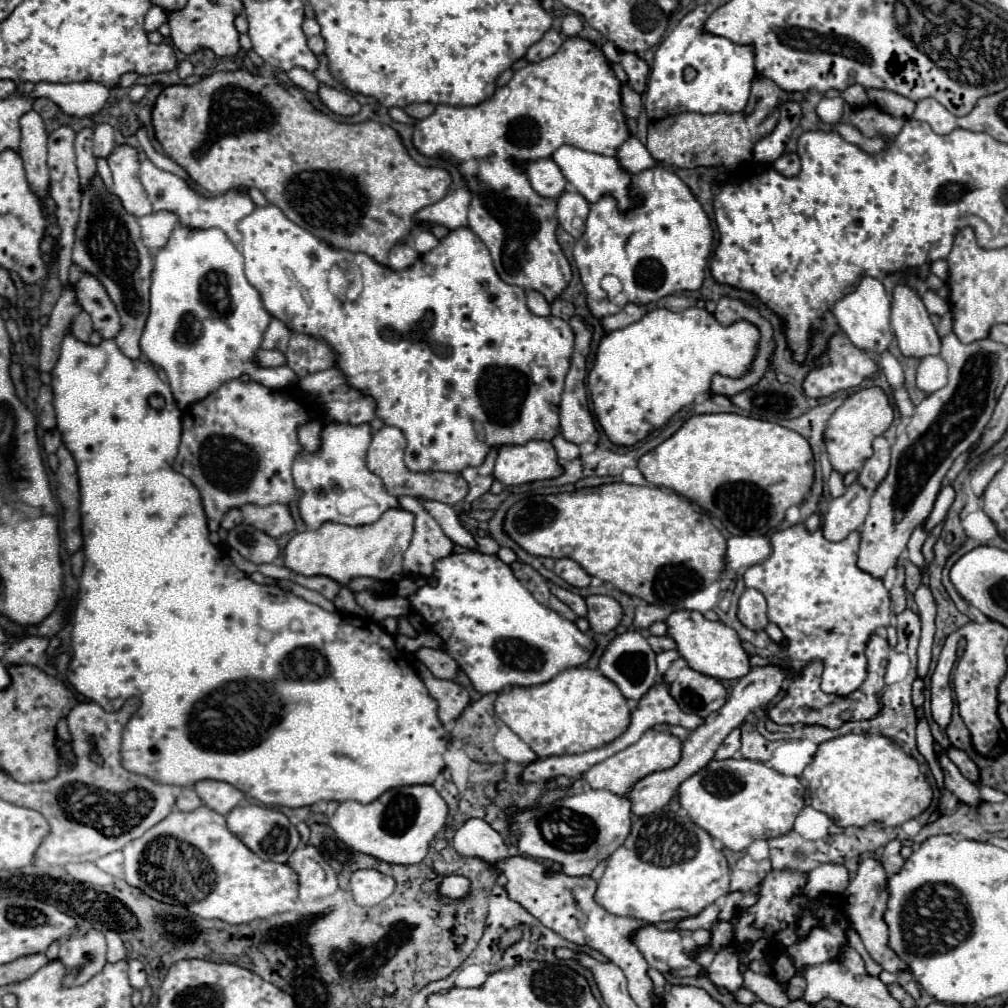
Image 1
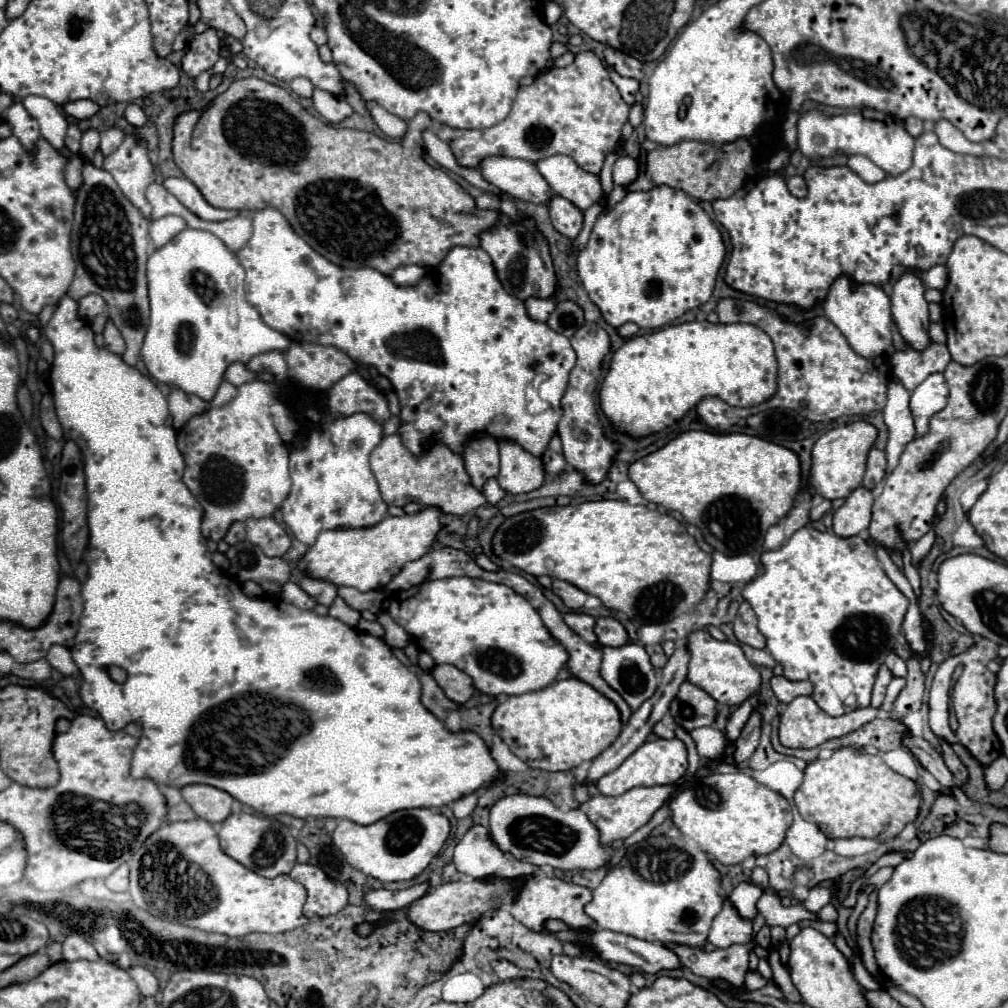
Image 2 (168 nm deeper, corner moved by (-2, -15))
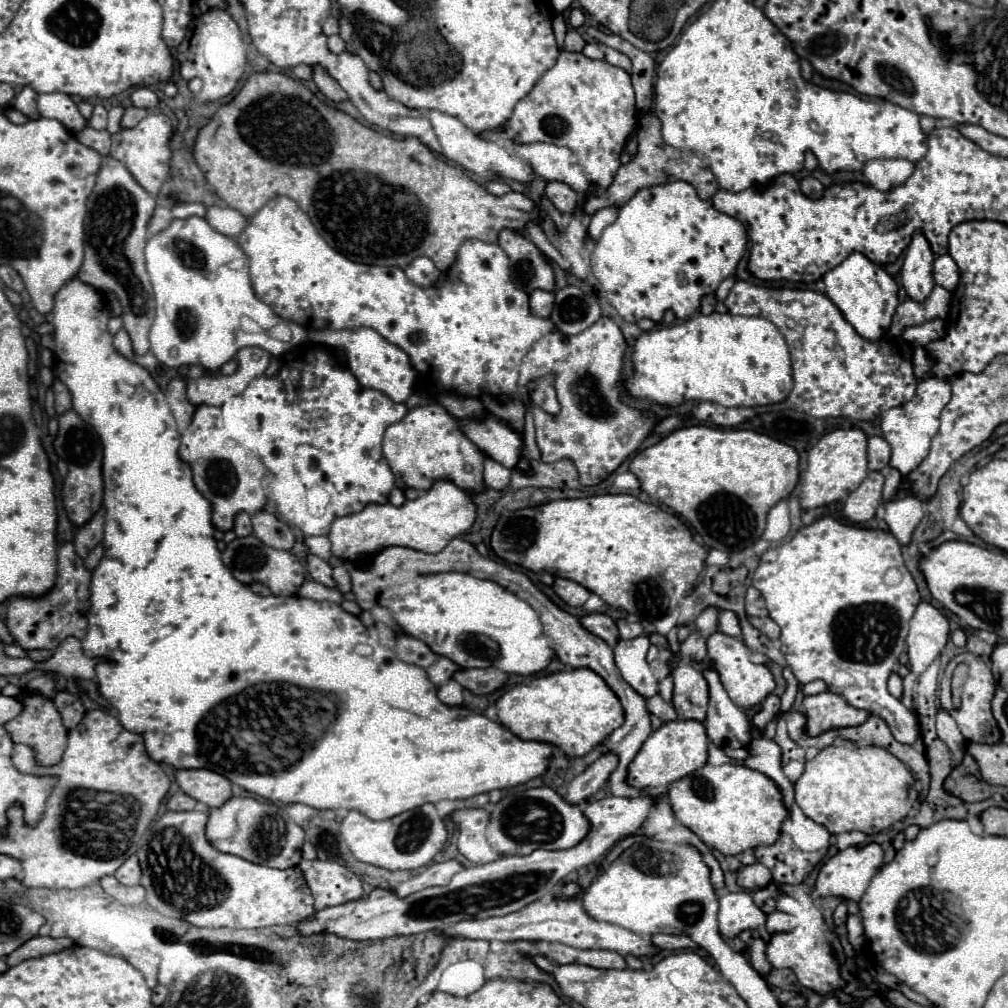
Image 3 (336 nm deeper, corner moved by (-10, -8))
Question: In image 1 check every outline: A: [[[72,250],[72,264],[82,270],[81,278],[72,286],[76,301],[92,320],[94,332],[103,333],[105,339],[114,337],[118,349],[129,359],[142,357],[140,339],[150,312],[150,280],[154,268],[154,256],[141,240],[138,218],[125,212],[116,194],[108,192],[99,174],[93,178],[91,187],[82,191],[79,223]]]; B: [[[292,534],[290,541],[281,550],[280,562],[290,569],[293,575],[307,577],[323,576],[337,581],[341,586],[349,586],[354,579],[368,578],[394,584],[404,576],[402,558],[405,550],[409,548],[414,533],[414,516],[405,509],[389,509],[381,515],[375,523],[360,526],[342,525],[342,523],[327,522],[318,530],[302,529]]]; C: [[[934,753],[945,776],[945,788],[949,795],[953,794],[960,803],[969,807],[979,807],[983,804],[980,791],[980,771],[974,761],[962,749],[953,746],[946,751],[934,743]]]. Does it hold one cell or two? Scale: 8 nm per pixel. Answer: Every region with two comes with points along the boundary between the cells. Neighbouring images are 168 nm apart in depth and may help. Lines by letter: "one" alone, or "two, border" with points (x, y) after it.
A: two, border (82, 271), (90, 272), (104, 286), (114, 304), (120, 319), (120, 330), (115, 337)
B: one
C: two, border (946, 751), (946, 756), (958, 770), (978, 786)

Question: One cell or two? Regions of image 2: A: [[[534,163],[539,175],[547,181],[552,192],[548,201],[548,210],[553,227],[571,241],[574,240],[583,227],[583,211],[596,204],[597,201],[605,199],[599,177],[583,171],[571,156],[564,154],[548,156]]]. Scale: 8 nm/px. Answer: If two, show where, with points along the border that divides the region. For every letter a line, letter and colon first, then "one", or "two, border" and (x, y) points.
A: two, border (552, 195), (558, 194), (566, 197), (582, 211)

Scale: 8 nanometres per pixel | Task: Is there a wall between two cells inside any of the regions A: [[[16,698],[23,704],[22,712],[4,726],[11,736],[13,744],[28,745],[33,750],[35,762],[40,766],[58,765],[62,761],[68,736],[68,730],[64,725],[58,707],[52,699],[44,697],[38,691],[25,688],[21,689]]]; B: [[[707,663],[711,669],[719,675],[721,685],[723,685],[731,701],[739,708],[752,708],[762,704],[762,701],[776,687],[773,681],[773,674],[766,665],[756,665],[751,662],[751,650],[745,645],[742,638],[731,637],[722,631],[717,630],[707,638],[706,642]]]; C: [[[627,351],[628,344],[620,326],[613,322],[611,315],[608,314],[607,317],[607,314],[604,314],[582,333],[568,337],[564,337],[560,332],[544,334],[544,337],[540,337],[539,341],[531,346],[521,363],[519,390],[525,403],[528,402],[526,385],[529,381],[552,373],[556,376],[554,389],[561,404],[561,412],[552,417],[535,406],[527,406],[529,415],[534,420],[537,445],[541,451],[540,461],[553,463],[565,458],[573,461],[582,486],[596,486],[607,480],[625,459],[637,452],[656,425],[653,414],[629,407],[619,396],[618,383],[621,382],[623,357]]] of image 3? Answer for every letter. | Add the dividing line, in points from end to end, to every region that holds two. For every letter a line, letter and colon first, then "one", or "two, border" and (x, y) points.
A: one
B: one
C: one

